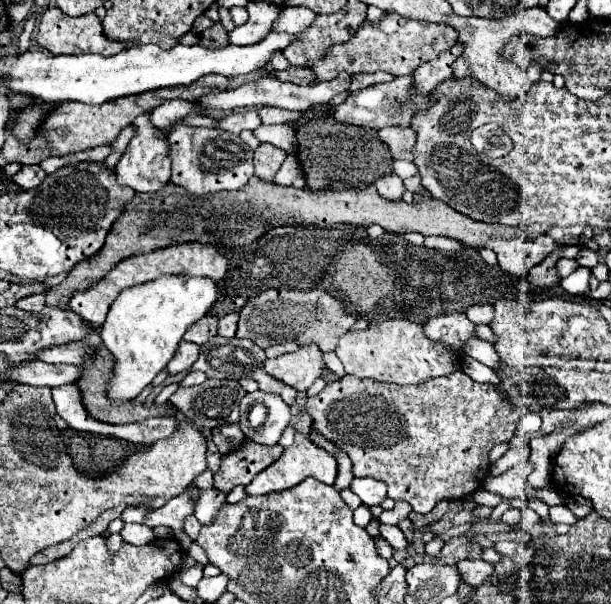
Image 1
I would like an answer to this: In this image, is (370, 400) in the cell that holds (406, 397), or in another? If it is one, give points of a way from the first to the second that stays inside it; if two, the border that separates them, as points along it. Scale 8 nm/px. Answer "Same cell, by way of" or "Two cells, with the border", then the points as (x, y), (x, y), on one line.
Same cell, by way of (388, 409)

